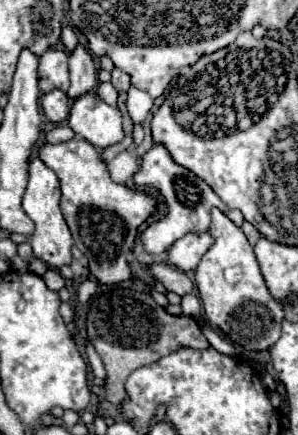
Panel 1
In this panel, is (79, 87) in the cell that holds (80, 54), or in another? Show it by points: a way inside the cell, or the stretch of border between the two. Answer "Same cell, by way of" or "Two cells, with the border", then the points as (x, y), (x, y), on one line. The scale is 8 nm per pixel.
Same cell, by way of (76, 85)

